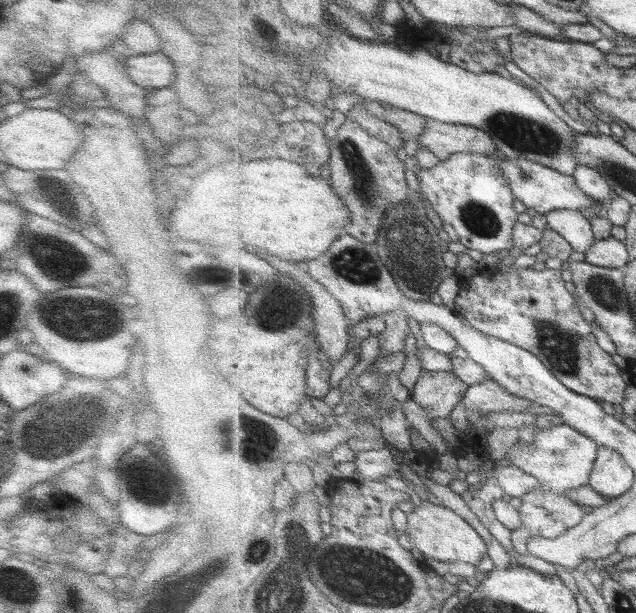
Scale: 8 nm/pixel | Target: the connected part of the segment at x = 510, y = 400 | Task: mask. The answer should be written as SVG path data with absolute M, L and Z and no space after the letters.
M487 377L487 381L483 379L481 383L471 385L462 402L470 419L481 413L521 412L535 407L529 399L510 393L491 377Z

